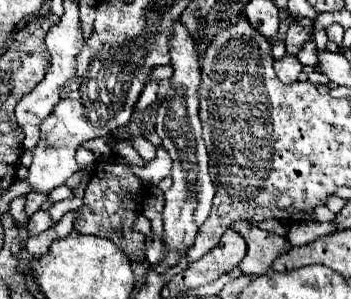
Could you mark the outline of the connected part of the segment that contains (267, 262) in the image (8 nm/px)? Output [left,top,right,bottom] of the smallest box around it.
[232,221,292,277]

